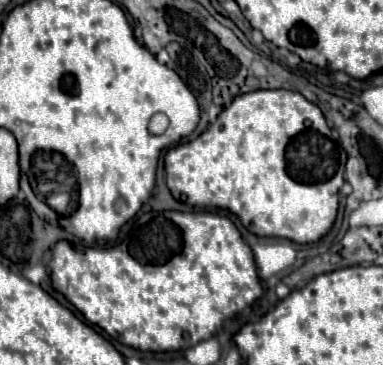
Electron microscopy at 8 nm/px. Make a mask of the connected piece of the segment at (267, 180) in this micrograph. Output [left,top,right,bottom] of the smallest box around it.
[164,90,346,244]

